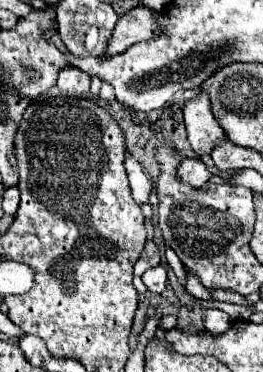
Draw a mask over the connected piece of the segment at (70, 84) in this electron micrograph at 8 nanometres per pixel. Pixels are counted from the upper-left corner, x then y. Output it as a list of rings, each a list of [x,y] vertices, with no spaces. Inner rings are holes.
[[[65,68],[59,72],[59,80],[57,80],[57,88],[61,92],[67,92],[71,96],[87,96],[89,94],[89,84],[91,78],[81,72],[79,68]]]

